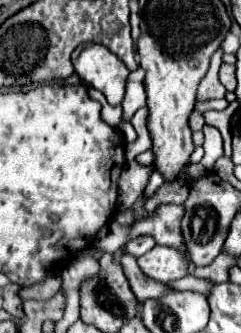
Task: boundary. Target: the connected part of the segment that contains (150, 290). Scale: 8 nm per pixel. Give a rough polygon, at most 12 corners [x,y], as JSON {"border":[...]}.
{"border":[[134,255],[120,259],[138,301],[156,299],[168,291],[164,283],[144,277]]}

